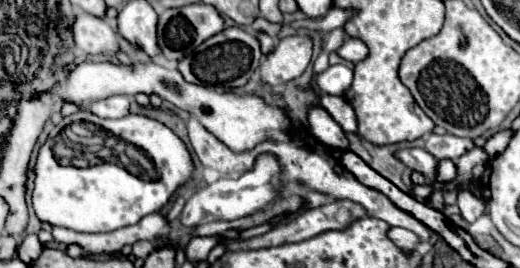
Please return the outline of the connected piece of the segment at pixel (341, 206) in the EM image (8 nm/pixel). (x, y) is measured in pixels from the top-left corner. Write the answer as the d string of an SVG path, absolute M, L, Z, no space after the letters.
M332 200L330 204L324 204L320 208L310 208L302 214L298 214L290 224L282 224L278 228L274 228L272 232L264 234L264 236L256 236L250 238L246 242L238 242L238 240L228 240L228 250L248 250L248 248L268 248L268 246L282 246L282 244L290 244L290 242L302 242L308 238L314 238L322 232L328 230L342 230L348 228L354 220L360 220L362 216L366 216L366 210L360 204L354 204L350 200Z

